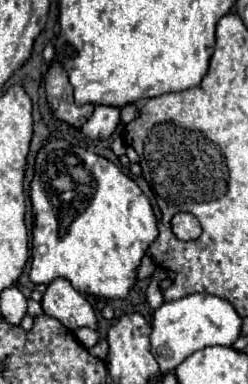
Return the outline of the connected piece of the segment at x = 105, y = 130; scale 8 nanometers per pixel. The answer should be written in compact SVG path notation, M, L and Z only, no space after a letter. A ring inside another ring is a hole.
M99 104L95 108L93 116L85 122L85 126L81 130L89 138L109 138L115 132L115 128L119 126L119 116L121 116L121 110L117 106Z

